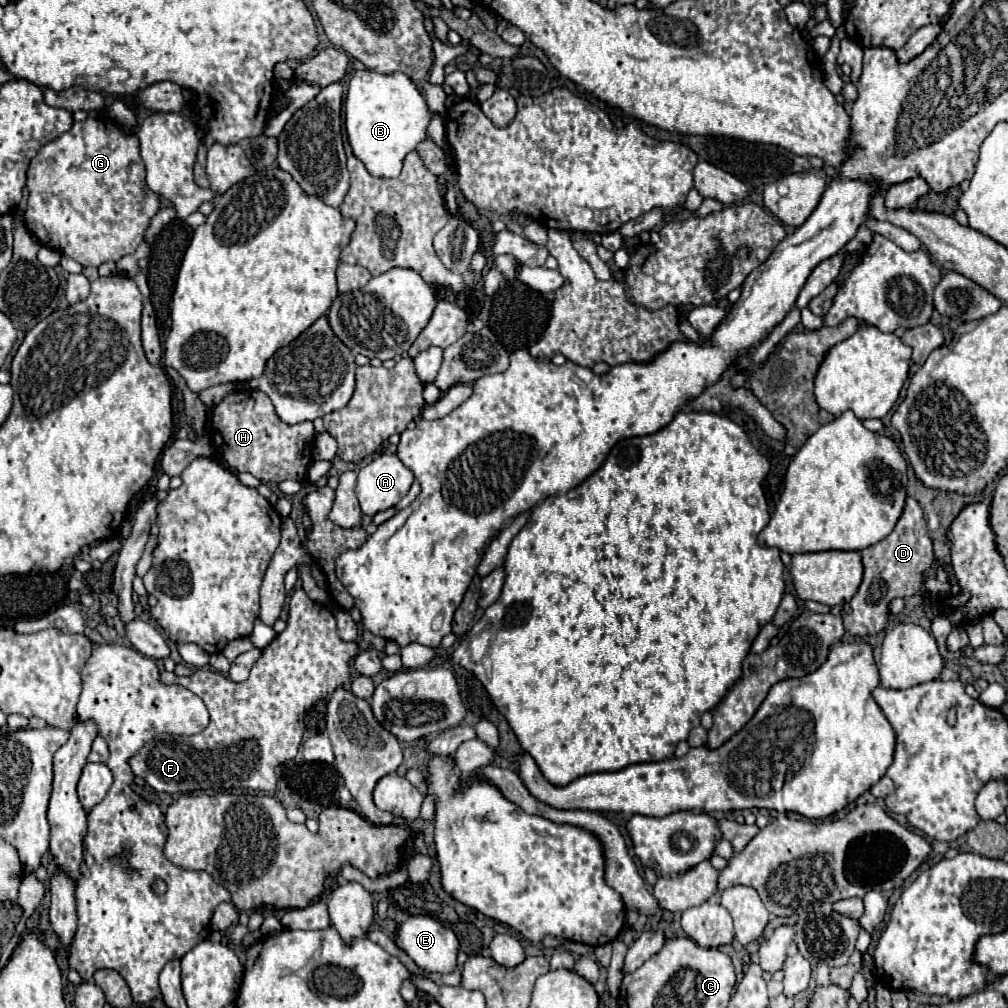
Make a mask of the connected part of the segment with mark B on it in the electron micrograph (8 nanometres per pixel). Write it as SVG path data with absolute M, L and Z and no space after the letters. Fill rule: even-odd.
M357 70L349 80L345 98L345 130L353 154L373 176L397 178L405 156L427 138L427 128L433 116L435 112L427 106L417 84L403 72L379 74L373 70Z

